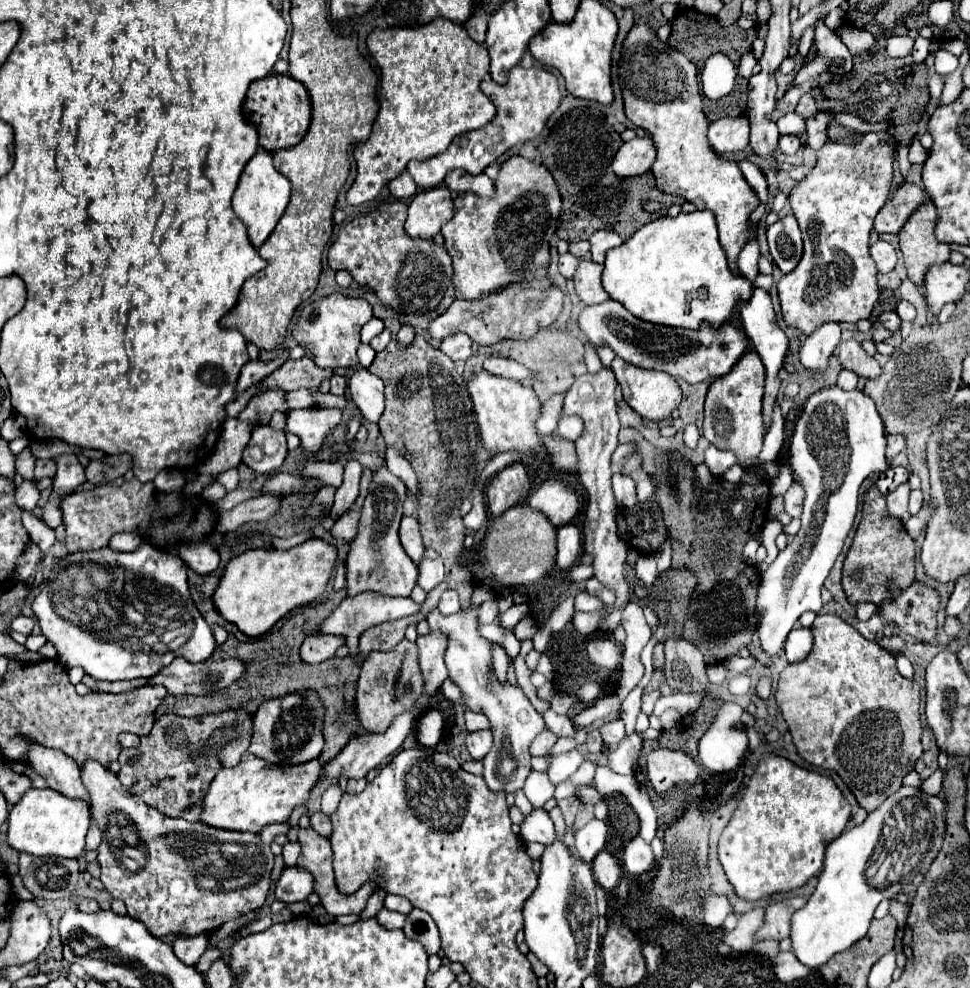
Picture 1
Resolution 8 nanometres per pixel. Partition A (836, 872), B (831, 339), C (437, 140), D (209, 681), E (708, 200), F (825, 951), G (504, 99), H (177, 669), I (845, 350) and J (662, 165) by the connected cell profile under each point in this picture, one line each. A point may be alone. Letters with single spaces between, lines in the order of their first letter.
A F
B
C
D H
E J
G
I

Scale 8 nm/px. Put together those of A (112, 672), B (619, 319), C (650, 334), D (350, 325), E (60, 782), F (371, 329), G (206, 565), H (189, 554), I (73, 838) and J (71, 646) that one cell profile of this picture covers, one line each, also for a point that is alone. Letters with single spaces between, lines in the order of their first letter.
A J
B C
D
E
F
G H
I

